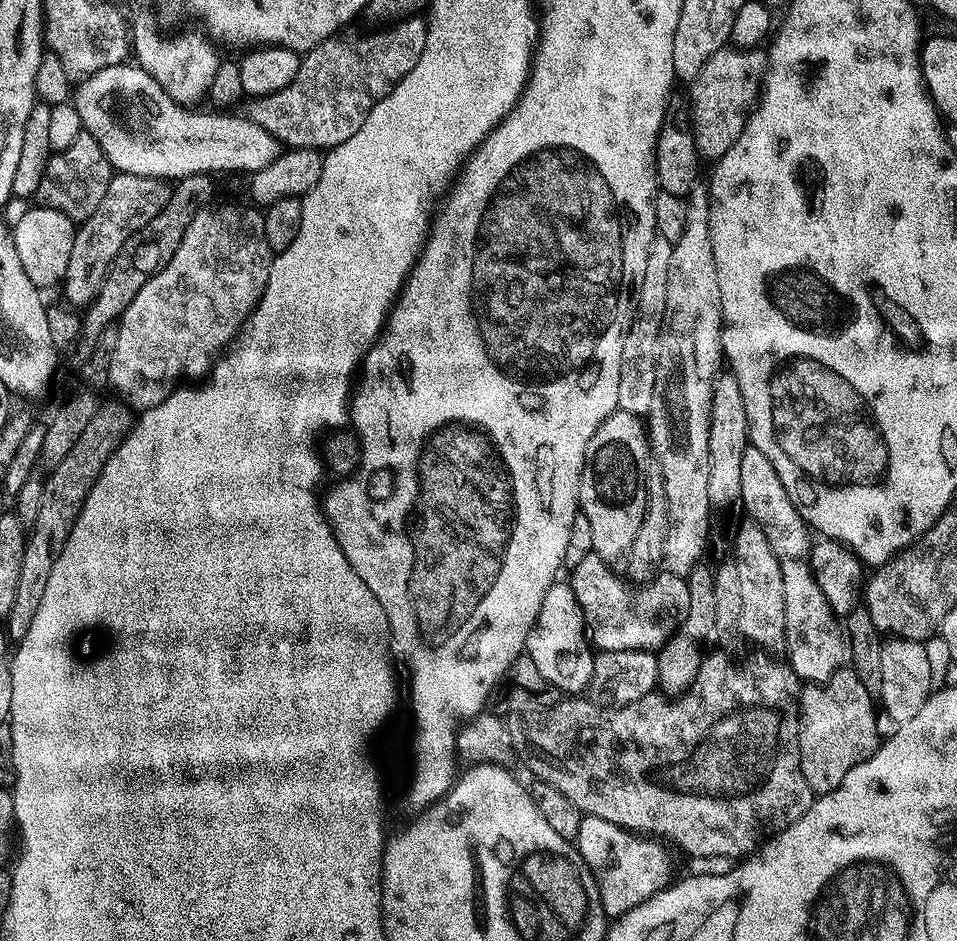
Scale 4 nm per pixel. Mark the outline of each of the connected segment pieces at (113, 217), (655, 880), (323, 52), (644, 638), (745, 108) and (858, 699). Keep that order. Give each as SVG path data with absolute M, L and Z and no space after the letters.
M116 172L110 186L106 186L106 195L98 210L94 210L94 214L90 214L90 218L75 229L70 246L70 262L66 262L66 274L62 281L65 297L72 302L81 300L84 306L90 304L100 289L102 278L106 278L110 270L110 262L114 262L114 258L118 258L118 250L126 246L126 238L142 230L150 218L158 218L171 197L169 181L142 174Z
M581 815L574 843L598 886L605 917L624 916L673 883L672 860L659 839L629 832L606 818Z
M407 15L389 24L392 24L389 28L373 36L360 36L357 40L340 40L339 35L331 36L303 53L294 82L274 94L249 99L247 119L288 148L327 150L346 142L350 134L358 134L358 126L366 122L366 114L370 114L373 106L387 96L402 77L418 66L418 58L422 58L422 50L426 50L428 22L423 15Z
M595 554L582 558L582 562L578 562L578 566L574 566L570 570L570 583L572 589L574 590L574 598L578 598L578 606L582 606L582 614L586 621L587 627L590 629L590 640L593 645L600 652L610 652L610 651L636 651L639 649L656 650L659 649L660 645L664 644L669 638L676 635L678 629L681 627L680 624L684 619L689 619L689 612L691 610L690 604L690 590L687 589L688 581L685 577L676 576L673 572L665 572L660 570L656 572L654 576L649 579L645 579L643 582L637 583L637 588L631 588L624 580L619 580L618 577L612 573L613 569L609 565L605 564L604 559Z
M760 46L720 48L708 59L706 66L690 82L690 125L696 139L696 151L707 161L715 161L726 154L734 142L738 142L738 134L746 126L748 116L756 107L761 95L764 73L768 67L765 49Z
M851 667L839 668L823 684L809 683L800 693L800 765L806 782L813 793L823 794L834 790L866 758L870 758L880 747L882 731L876 725L877 705L872 705L869 685Z

